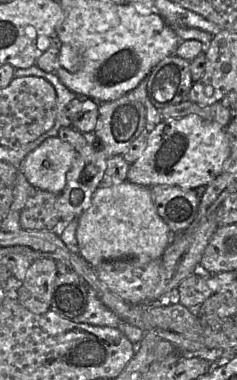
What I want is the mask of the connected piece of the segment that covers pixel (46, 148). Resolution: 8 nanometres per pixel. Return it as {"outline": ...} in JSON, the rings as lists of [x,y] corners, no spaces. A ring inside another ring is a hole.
{"outline":[[[58,136],[50,137],[23,159],[20,171],[36,189],[59,195],[76,156],[77,151],[71,144]]]}

